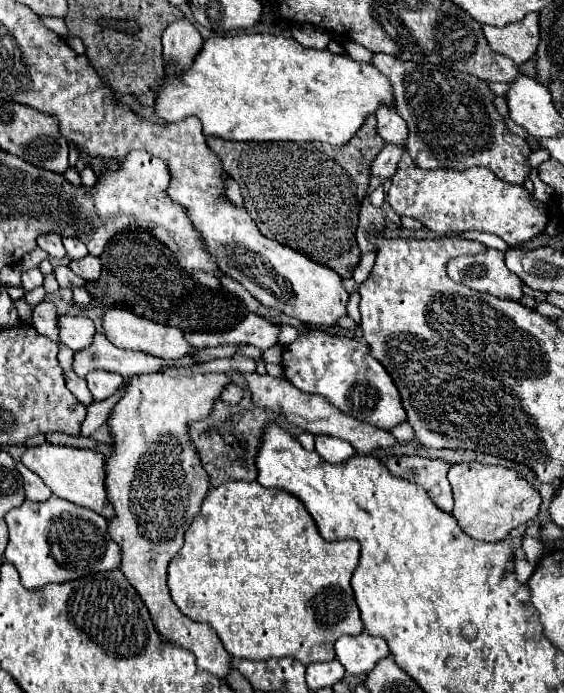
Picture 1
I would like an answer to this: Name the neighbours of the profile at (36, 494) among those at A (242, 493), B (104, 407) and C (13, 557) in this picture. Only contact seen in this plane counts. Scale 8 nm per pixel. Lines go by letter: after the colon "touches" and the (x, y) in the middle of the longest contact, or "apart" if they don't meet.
A: apart
B: apart
C: touches (38, 501)

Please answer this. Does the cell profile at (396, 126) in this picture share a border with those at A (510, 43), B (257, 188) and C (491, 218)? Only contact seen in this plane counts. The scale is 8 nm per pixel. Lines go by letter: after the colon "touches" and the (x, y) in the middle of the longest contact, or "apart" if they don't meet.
A: apart
B: touches (377, 130)
C: apart

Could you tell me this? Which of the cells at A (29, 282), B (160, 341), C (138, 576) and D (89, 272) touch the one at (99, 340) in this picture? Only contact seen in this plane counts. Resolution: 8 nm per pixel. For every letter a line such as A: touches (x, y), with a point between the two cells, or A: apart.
A: apart
B: touches (135, 350)
C: touches (144, 373)
D: apart

